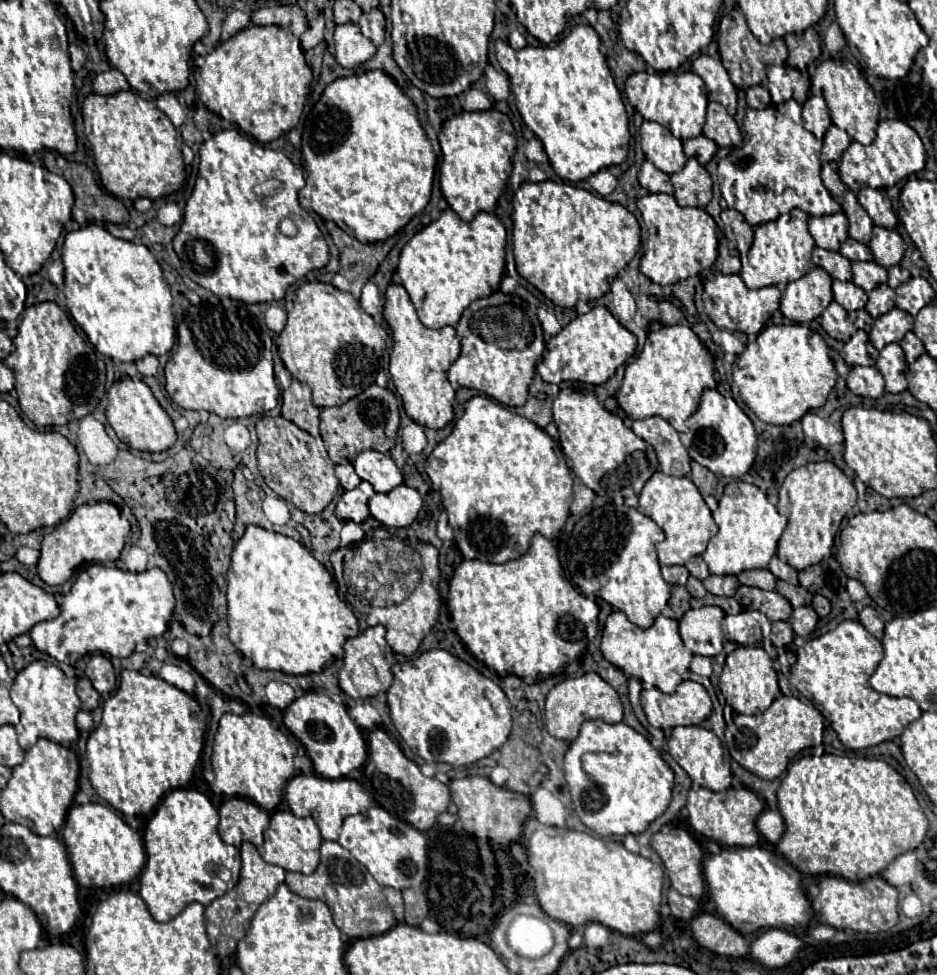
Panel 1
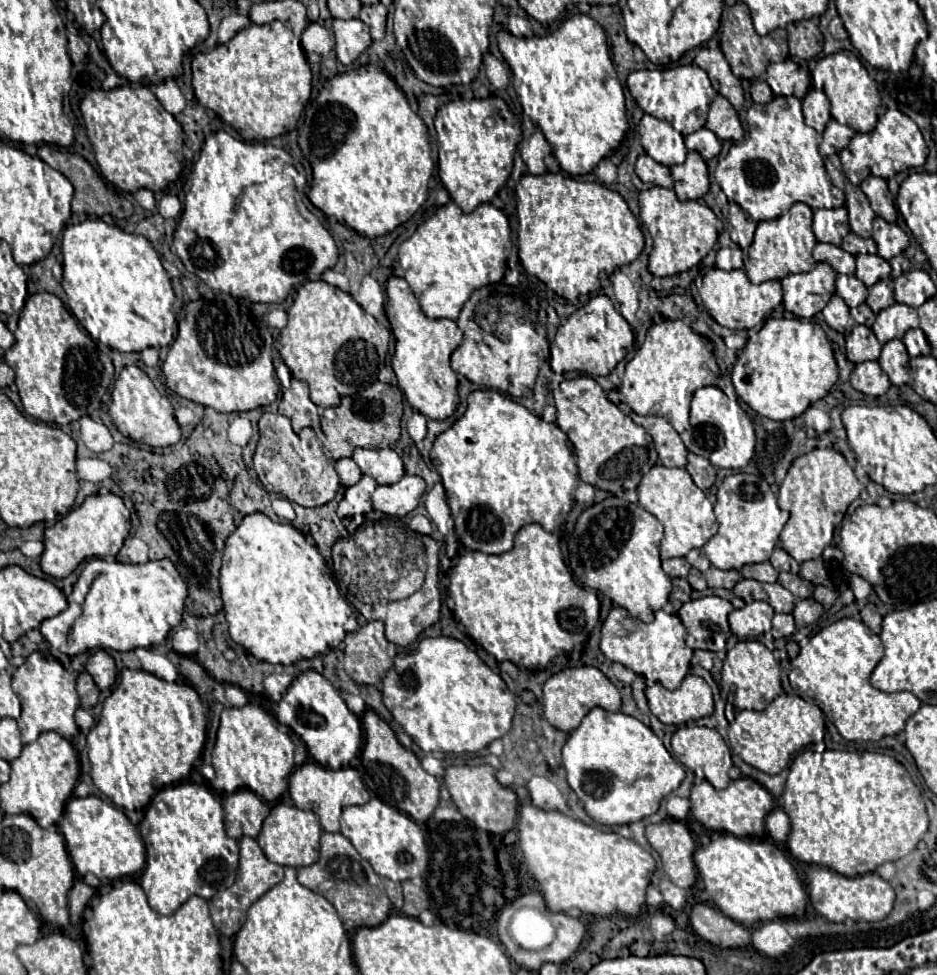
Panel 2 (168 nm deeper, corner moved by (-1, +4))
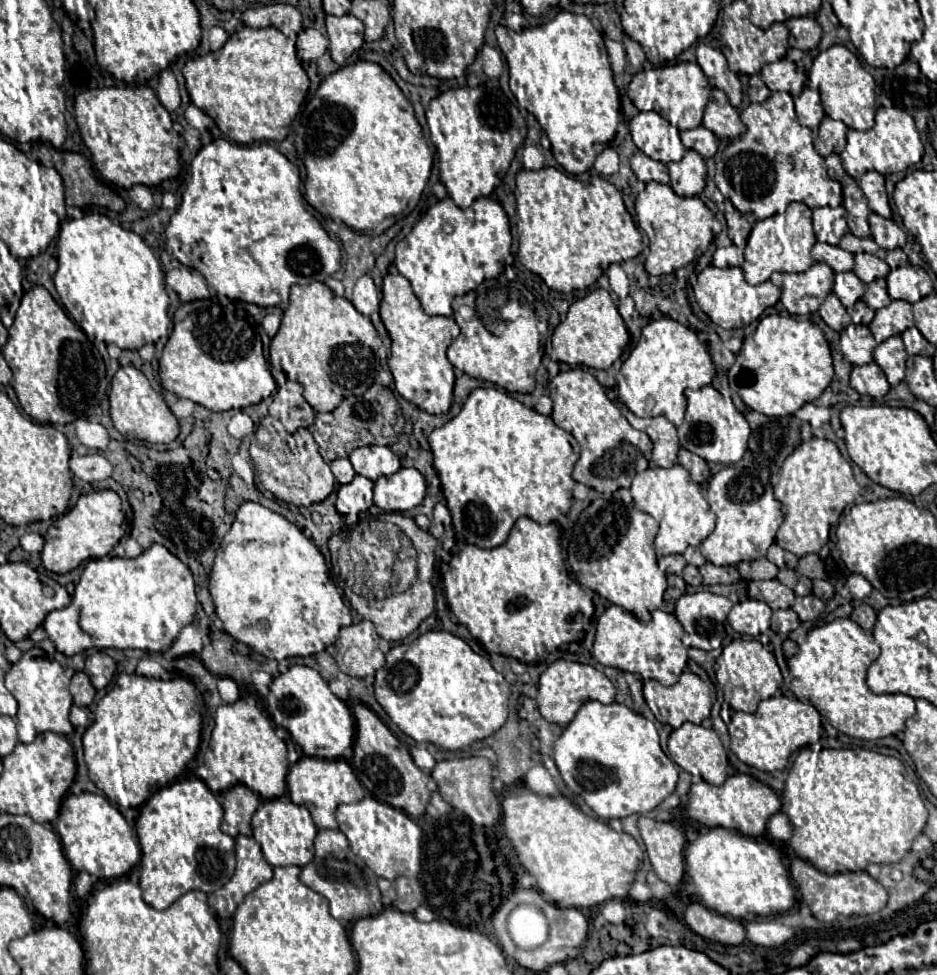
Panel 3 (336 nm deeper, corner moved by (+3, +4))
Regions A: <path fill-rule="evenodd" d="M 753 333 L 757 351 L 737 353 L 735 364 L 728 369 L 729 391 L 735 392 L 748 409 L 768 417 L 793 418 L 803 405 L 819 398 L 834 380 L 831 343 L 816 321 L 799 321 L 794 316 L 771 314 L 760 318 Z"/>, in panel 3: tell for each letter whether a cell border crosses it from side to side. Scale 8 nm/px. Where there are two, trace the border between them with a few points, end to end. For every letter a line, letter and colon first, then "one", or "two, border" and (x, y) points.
A: one

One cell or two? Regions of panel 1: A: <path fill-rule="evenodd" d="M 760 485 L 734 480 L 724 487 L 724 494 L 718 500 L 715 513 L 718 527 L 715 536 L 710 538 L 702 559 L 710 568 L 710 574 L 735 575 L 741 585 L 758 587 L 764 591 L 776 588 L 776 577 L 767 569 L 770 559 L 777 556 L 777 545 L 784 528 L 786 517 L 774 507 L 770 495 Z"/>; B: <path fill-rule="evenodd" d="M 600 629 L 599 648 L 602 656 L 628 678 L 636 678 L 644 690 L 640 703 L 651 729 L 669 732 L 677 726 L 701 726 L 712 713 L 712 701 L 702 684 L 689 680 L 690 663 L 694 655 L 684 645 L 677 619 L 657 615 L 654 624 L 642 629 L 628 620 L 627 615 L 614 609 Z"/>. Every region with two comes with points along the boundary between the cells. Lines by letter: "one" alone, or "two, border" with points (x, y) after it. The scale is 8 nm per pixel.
A: two, border (766, 568), (745, 569), (736, 575)
B: two, border (687, 679), (670, 693), (663, 692), (657, 687), (647, 687), (644, 689)

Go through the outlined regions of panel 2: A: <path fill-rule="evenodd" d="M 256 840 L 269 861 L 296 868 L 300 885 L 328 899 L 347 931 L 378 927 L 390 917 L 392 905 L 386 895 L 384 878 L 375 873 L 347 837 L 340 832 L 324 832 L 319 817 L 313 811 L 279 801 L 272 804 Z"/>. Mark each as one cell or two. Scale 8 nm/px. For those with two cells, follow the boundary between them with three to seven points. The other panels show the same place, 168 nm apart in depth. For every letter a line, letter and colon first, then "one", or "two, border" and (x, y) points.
A: two, border (323, 831), (319, 837), (318, 859), (311, 864), (296, 868)

